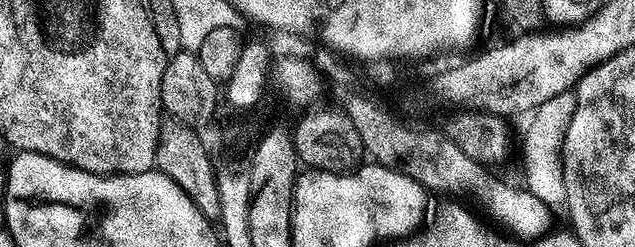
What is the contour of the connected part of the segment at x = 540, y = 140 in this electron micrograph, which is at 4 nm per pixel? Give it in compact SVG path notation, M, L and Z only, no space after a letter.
M572 90L564 94L556 94L543 105L534 109L529 117L529 124L522 140L522 162L524 164L524 181L527 191L539 198L552 210L561 209L567 200L565 193L562 148L564 138L567 136L568 125L575 114L577 93Z

